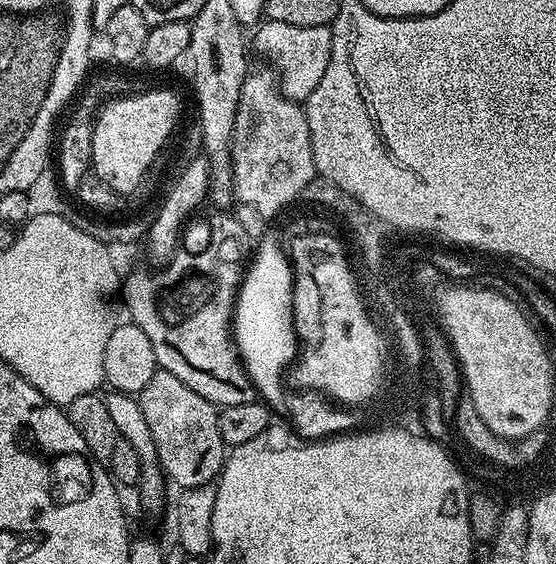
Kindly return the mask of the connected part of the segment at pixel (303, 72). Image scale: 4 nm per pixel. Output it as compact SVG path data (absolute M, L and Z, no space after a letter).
M264 20L254 30L253 49L267 57L266 64L274 69L279 79L279 87L290 101L303 103L321 83L321 77L329 65L331 54L331 31L326 25L321 27L293 27L293 23L277 23Z

